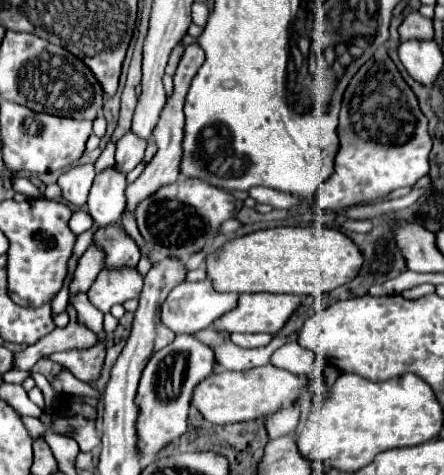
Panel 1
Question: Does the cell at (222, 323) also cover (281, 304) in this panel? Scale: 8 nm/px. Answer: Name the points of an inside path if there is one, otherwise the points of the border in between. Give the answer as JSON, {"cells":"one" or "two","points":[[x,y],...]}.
{"cells":"one","points":[[277,310]]}

